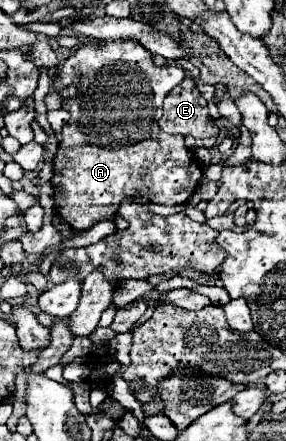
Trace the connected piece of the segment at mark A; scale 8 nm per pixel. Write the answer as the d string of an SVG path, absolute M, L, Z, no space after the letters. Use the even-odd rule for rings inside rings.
M136 40L88 42L58 68L52 86L56 90L62 90L68 84L80 82L78 90L82 92L82 96L68 98L62 104L62 108L68 110L72 118L62 128L62 142L58 144L54 158L54 176L50 180L54 188L56 212L66 224L70 224L74 230L88 230L100 220L114 220L122 198L130 196L130 192L126 192L126 180L158 180L158 196L164 196L166 206L184 204L192 196L202 178L202 168L196 162L194 154L186 150L184 136L164 134L158 128L158 120L162 116L162 100L182 80L182 68L174 64L156 68L152 64L152 54ZM116 64L130 66L136 78L88 78L88 72L100 72L104 68L114 68Z

